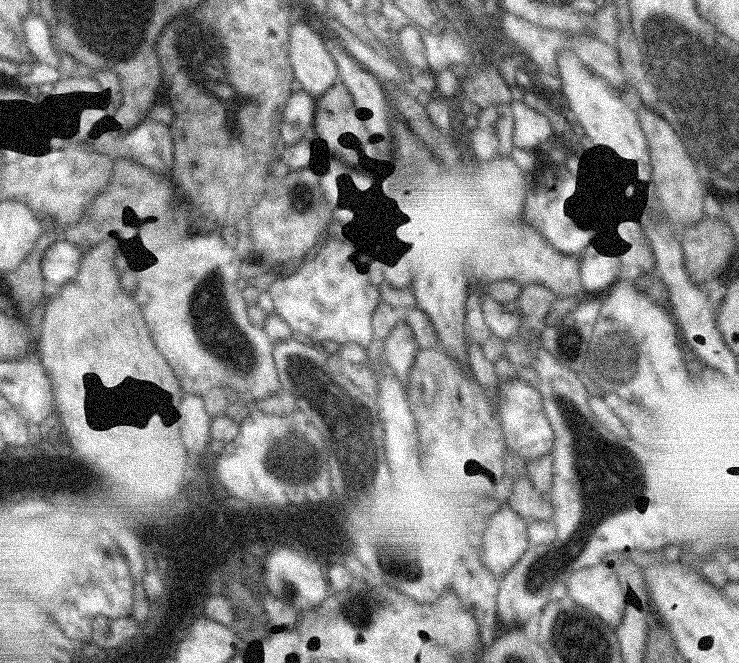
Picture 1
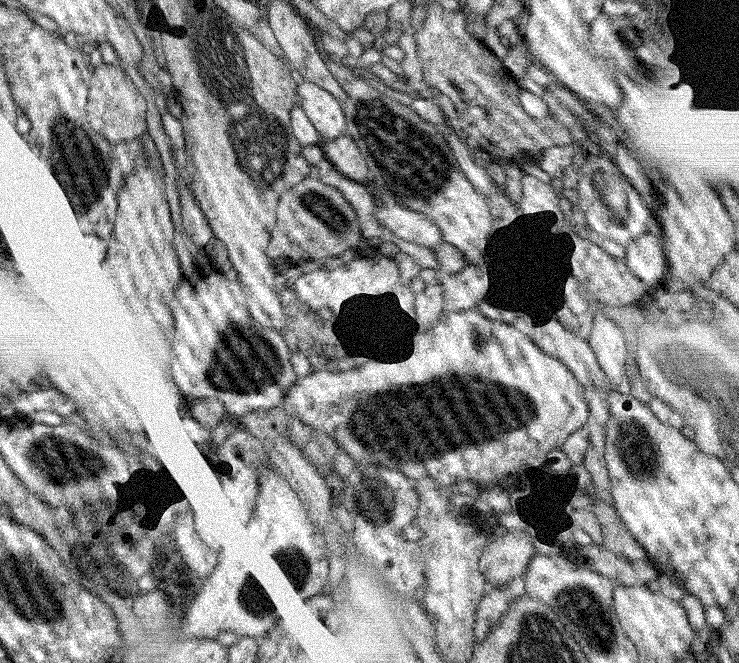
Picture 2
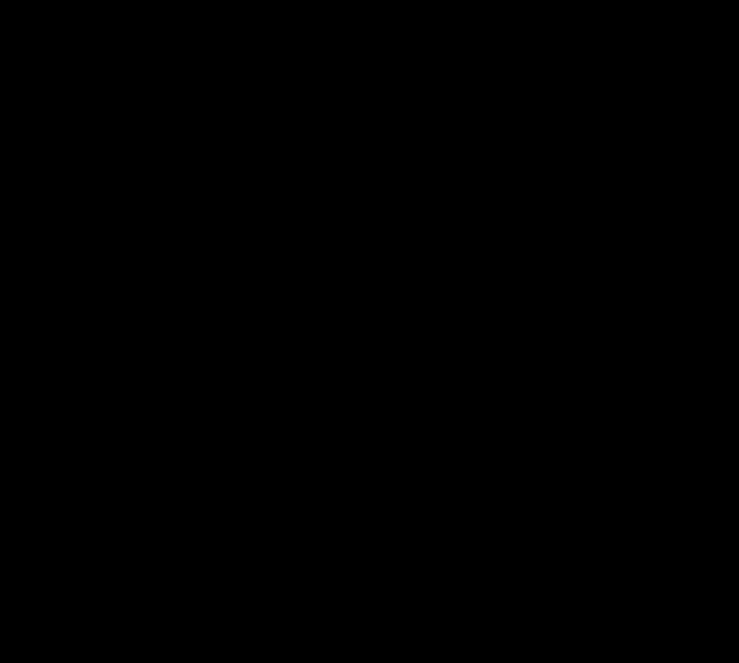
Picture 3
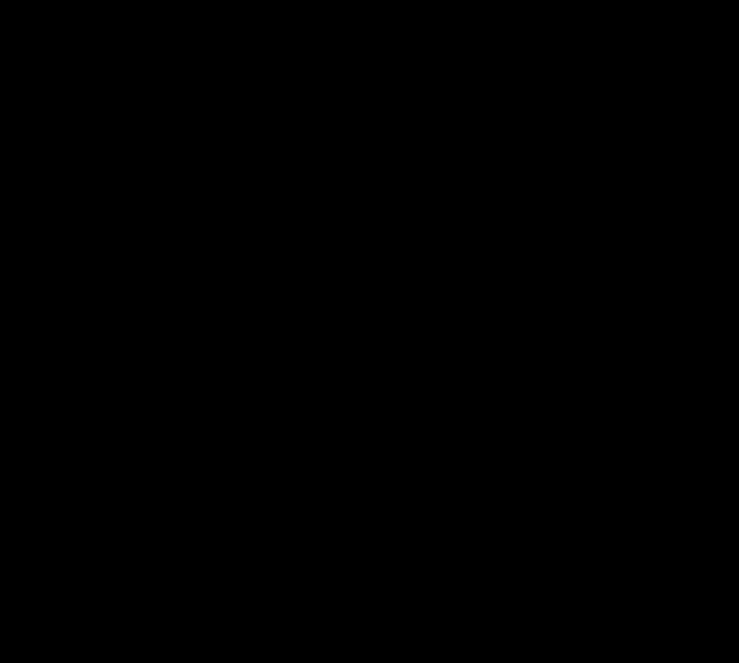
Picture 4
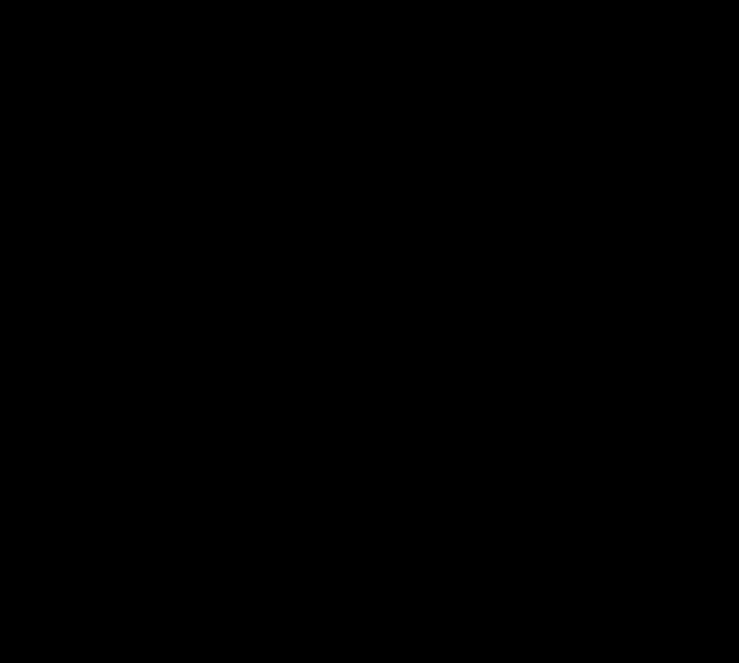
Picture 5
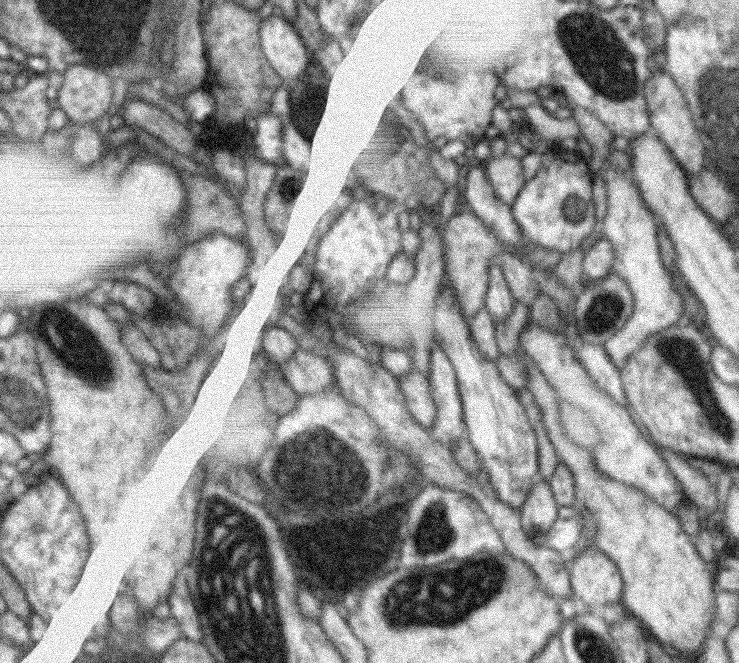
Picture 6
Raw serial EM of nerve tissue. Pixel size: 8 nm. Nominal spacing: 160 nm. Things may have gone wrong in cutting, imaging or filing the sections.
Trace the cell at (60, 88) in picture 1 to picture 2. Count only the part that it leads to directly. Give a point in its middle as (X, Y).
(117, 107)

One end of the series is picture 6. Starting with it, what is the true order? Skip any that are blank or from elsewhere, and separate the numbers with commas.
6, 1, 2

